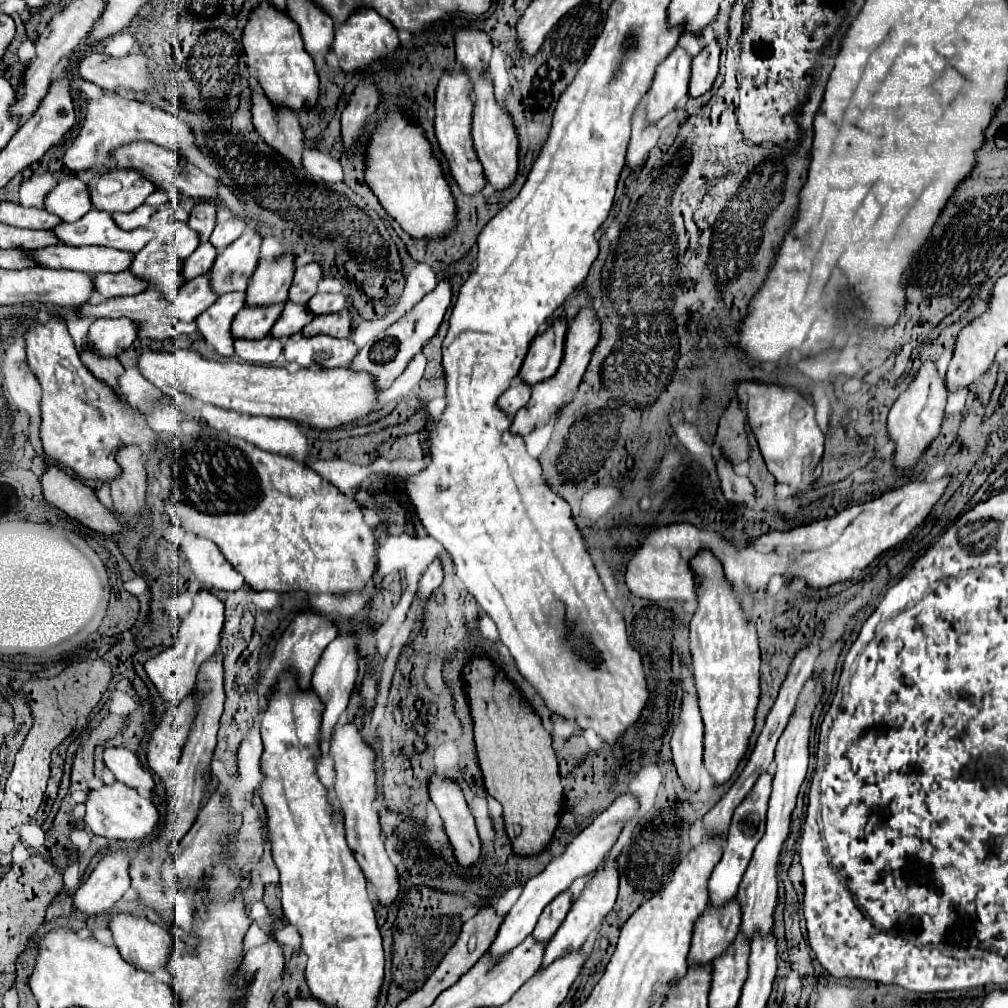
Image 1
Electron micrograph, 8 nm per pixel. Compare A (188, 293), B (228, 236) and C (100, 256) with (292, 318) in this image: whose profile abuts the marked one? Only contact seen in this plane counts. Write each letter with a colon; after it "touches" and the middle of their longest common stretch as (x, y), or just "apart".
A: apart
B: apart
C: apart

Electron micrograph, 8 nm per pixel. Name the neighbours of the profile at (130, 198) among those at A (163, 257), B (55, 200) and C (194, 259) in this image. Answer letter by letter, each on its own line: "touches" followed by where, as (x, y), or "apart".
A: apart
B: touches (90, 195)
C: apart

